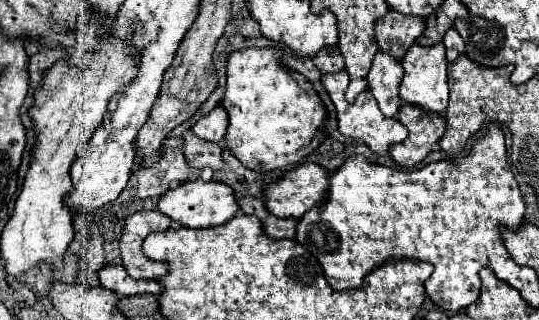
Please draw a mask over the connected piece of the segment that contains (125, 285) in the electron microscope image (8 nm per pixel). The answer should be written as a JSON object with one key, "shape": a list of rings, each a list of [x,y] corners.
{"shape":[[[106,264],[98,272],[100,284],[108,290],[114,290],[118,296],[134,296],[134,294],[160,294],[162,286],[156,280],[134,280],[126,274],[120,264]]]}

